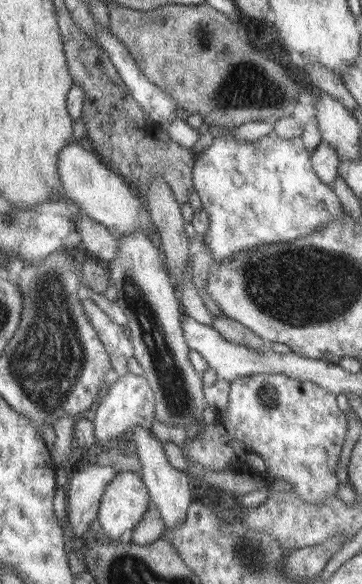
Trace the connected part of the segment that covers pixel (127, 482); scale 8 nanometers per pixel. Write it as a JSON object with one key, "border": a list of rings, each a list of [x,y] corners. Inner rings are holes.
{"border":[[[132,471],[118,472],[99,502],[101,532],[113,540],[131,533],[150,507],[148,487]]]}

